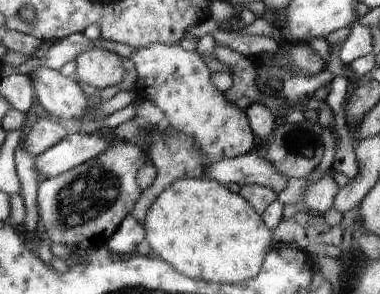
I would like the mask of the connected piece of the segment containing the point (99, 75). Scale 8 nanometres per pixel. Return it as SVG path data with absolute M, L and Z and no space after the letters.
M100 47L84 51L74 61L77 69L72 77L96 89L113 88L126 76L122 58Z

